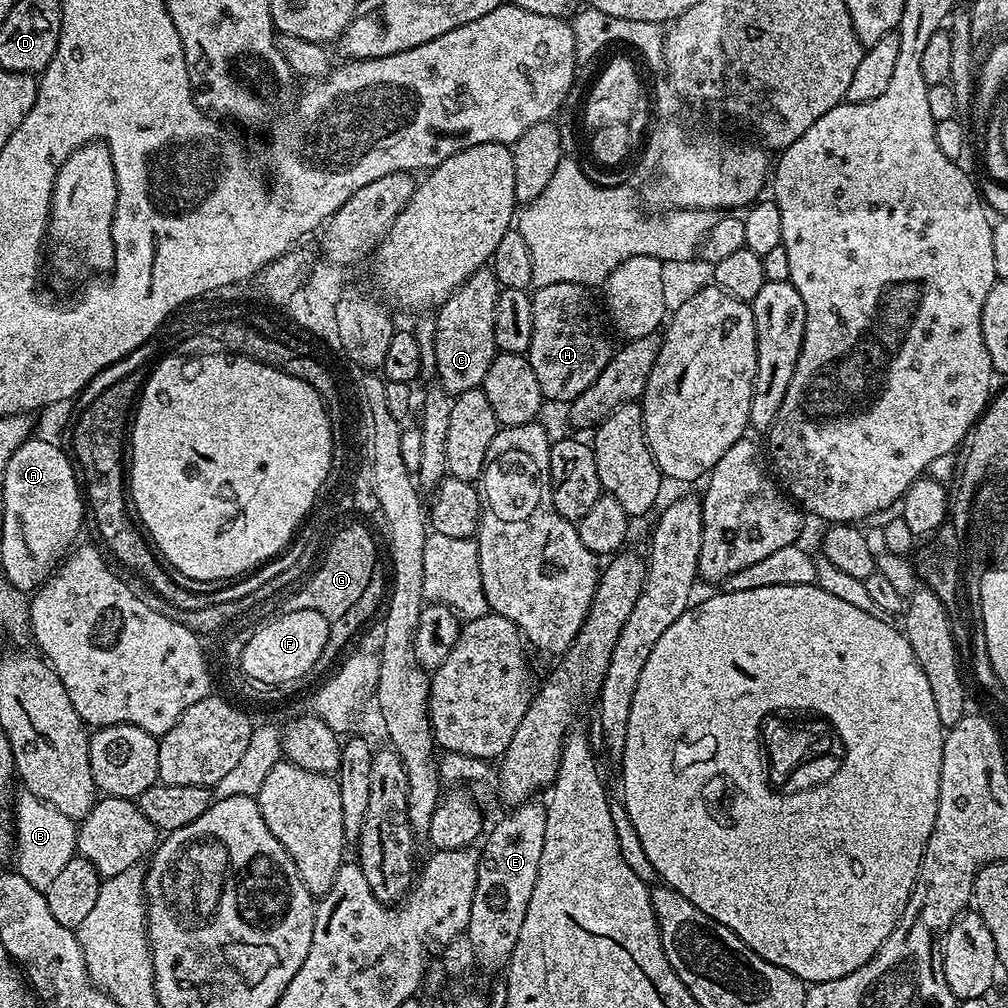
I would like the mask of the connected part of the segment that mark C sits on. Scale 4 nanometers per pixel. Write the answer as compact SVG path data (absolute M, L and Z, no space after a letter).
M491 267L480 268L458 290L446 298L446 302L441 304L435 313L437 322L436 332L436 352L437 352L437 372L435 379L439 387L445 388L449 396L455 398L460 396L466 390L474 390L481 387L486 378L486 370L490 370L490 362L494 362L498 351L494 342L494 306L498 306L498 298L502 289Z

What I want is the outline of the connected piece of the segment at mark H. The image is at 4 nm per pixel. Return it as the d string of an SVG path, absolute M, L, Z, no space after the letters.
M555 283L533 293L534 331L526 355L547 401L571 402L593 384L611 356L612 345L589 292L583 284Z

